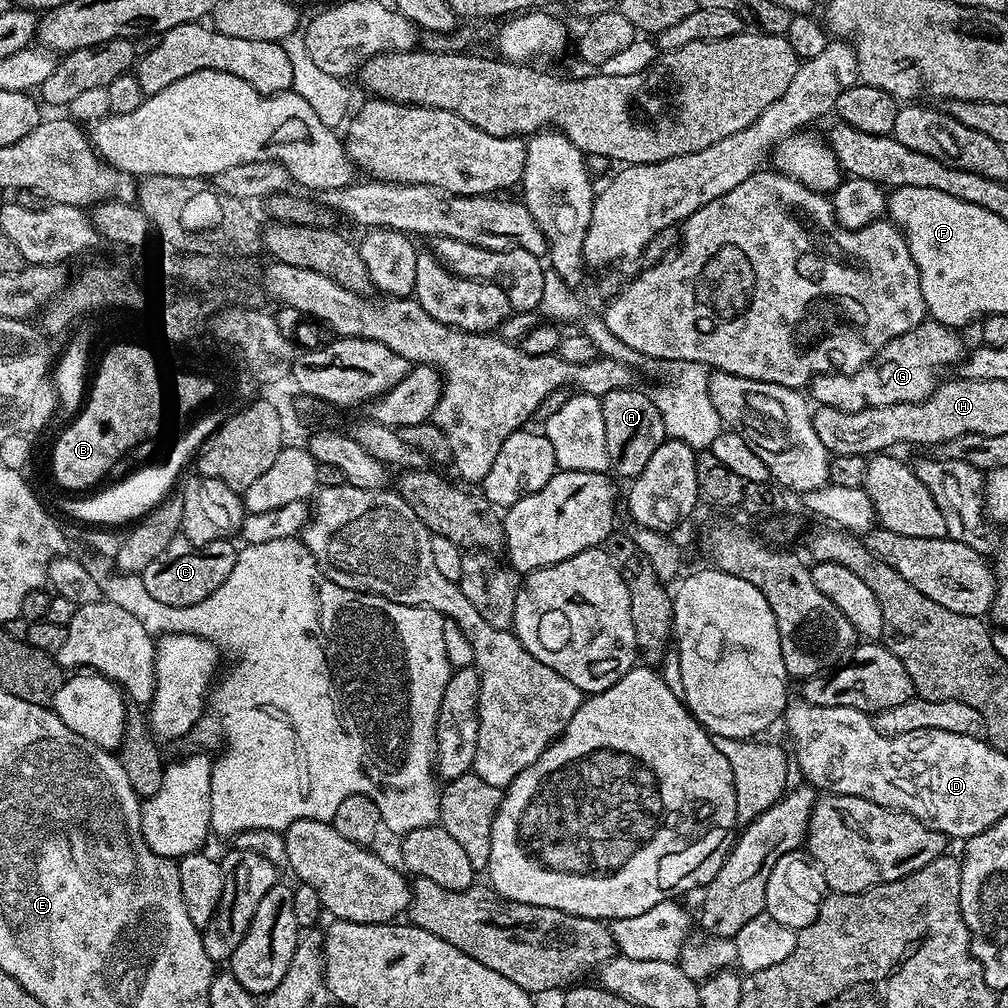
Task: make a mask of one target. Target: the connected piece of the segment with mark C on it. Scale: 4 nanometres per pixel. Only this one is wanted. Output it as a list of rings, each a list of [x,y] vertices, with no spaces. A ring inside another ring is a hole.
[[[184,535],[175,536],[170,546],[166,546],[166,550],[162,550],[150,566],[146,566],[142,574],[146,591],[158,602],[166,602],[166,606],[177,608],[201,604],[224,585],[226,578],[230,578],[238,551],[237,545],[232,543],[231,539],[227,539],[210,542],[206,546],[194,546],[194,542]]]

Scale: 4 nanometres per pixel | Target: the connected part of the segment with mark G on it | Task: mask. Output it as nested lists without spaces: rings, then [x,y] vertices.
[[[928,318],[912,331],[892,339],[883,348],[873,364],[852,375],[828,373],[812,379],[810,396],[821,407],[857,412],[866,408],[896,405],[902,402],[924,401],[940,383],[938,369],[951,363],[959,365],[966,354],[966,347],[955,329]]]

